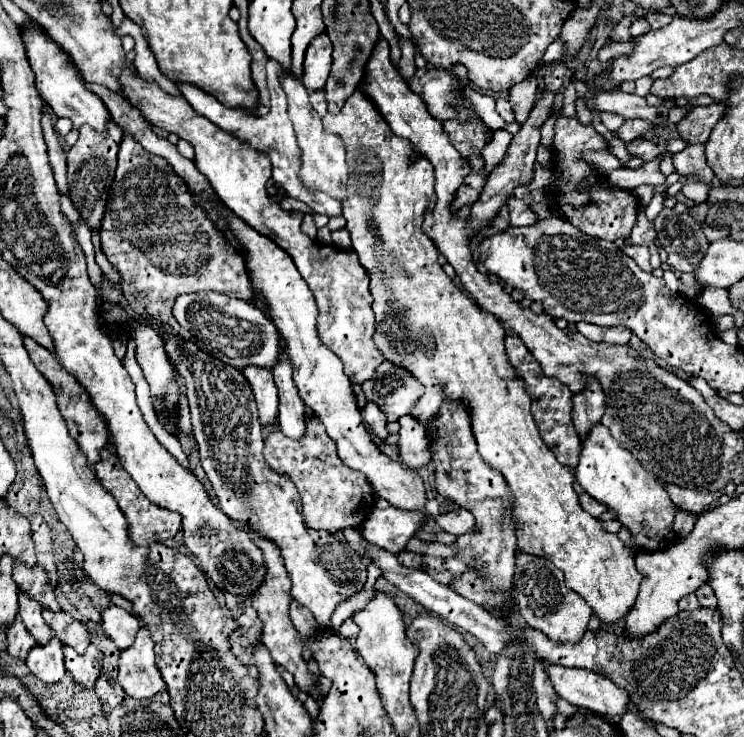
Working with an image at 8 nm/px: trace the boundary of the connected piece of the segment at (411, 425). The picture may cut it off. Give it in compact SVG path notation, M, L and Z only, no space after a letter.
M403 415L399 419L399 457L403 465L409 465L411 469L419 469L425 463L431 461L429 443L425 437L425 427L421 427L417 421L413 421L411 415Z

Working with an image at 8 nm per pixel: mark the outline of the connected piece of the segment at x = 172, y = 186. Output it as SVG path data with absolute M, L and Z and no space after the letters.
M127 131L123 133L119 147L119 167L115 171L101 225L101 243L111 265L117 267L117 271L121 271L121 279L125 279L123 295L127 297L131 309L145 319L153 319L155 323L169 323L177 335L191 337L191 333L185 331L171 313L173 301L179 293L217 291L243 301L253 301L253 289L241 253L229 247L225 235L221 235L209 215L197 207L189 187L185 187L185 181L173 171L173 167L165 163L165 159L145 151Z

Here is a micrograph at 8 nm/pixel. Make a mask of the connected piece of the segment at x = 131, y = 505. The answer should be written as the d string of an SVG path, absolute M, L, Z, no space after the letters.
M109 449L101 451L101 461L95 465L95 475L99 479L99 483L115 497L115 501L119 503L121 511L125 513L127 521L129 521L129 535L137 545L149 545L155 541L165 541L175 537L181 531L181 515L167 511L155 503L151 503L141 489L137 487L137 483L131 479L131 475L121 467L121 461L115 453L111 453Z

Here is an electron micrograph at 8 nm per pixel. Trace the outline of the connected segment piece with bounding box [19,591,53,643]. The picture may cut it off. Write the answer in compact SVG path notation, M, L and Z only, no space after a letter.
M19 591L19 617L23 619L25 627L35 637L37 643L47 643L49 637L53 635L51 629L45 625L45 619L41 617L41 603L29 597L29 593L25 591Z

